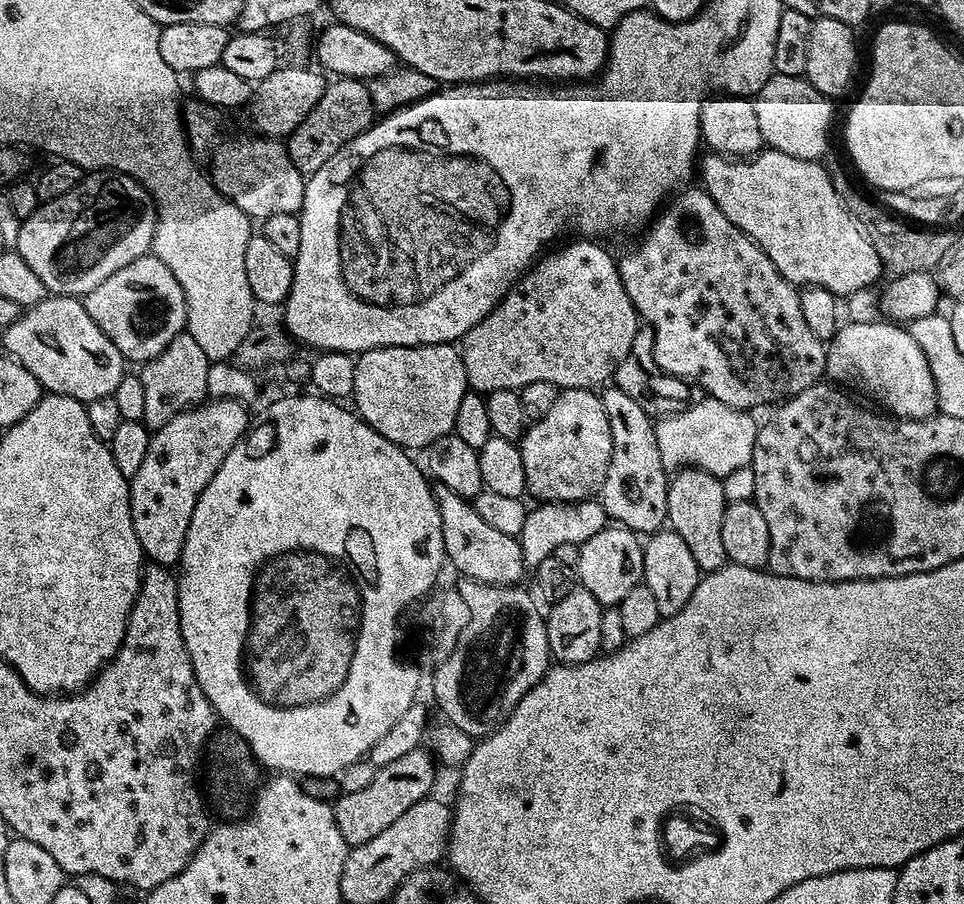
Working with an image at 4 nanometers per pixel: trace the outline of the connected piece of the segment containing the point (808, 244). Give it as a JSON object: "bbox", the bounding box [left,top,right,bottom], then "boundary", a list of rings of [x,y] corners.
{"bbox":[698,148,882,298],"boundary":[[[777,148],[761,150],[756,155],[747,158],[729,158],[727,156],[708,154],[705,160],[703,157],[699,161],[698,180],[704,191],[710,194],[710,198],[714,198],[714,202],[718,202],[718,210],[722,210],[722,214],[726,214],[726,218],[730,218],[730,222],[734,222],[734,226],[738,226],[738,230],[742,230],[745,236],[751,238],[761,248],[766,254],[766,258],[770,258],[770,262],[774,262],[778,274],[782,274],[782,278],[786,278],[791,284],[825,288],[833,292],[838,298],[847,298],[854,292],[863,292],[871,289],[873,287],[871,284],[879,278],[880,272],[882,273],[878,250],[874,250],[874,246],[868,240],[868,236],[862,231],[854,217],[848,213],[846,205],[840,201],[840,195],[834,190],[834,186],[830,182],[828,169],[823,163],[794,158],[790,154],[782,154]]]}

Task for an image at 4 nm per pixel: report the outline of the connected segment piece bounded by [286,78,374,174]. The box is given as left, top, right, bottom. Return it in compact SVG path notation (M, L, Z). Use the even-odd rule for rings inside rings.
M336 78L325 87L322 98L318 98L318 106L302 118L302 122L287 137L288 153L298 166L298 170L305 174L317 172L334 154L342 150L358 134L362 134L374 122L374 109L369 92L369 85L363 80Z

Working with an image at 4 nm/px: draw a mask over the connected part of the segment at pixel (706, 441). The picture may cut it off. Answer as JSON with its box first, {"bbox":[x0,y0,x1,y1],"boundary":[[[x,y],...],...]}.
{"bbox":[656,398,758,478],"boundary":[[[705,398],[681,407],[673,416],[657,419],[656,437],[662,466],[666,470],[701,468],[721,478],[733,470],[749,467],[758,427],[758,420],[752,416],[755,415],[751,411],[731,408],[717,400]]]}

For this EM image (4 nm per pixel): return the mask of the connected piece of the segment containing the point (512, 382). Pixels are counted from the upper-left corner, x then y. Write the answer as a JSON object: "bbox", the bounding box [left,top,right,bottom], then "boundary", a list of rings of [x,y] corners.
{"bbox":[459,238,638,394],"boundary":[[[588,238],[579,239],[574,241],[573,244],[566,245],[565,248],[558,249],[557,252],[550,253],[549,256],[547,254],[541,255],[532,267],[516,281],[512,289],[500,299],[500,302],[493,306],[492,312],[486,314],[486,318],[482,318],[463,336],[462,345],[464,344],[464,348],[459,349],[459,354],[464,359],[464,369],[466,370],[469,389],[487,394],[494,390],[506,390],[507,388],[519,390],[530,386],[530,382],[550,382],[561,390],[565,388],[595,389],[596,384],[601,383],[600,385],[603,385],[615,377],[616,367],[622,362],[622,358],[626,358],[626,354],[630,354],[630,342],[634,342],[634,334],[638,327],[638,313],[634,302],[630,302],[630,294],[626,294],[626,286],[622,286],[617,257],[615,255],[612,257],[600,245],[603,243],[593,242]]]}

